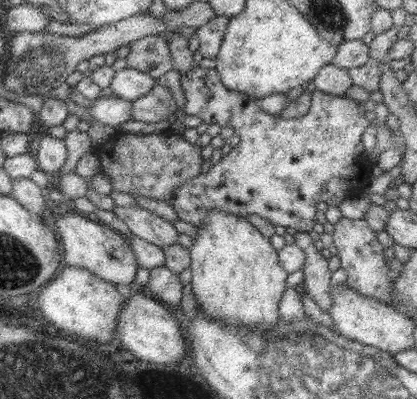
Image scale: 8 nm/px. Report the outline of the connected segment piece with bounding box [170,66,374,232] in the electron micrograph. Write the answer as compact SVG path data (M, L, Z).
M198 66L181 75L181 83L186 97L186 114L199 116L208 125L214 123L221 127L232 127L242 138L242 144L232 147L232 151L210 167L208 172L200 173L176 187L176 195L172 195L170 205L180 220L200 228L206 221L206 215L212 209L218 209L244 218L258 215L274 225L280 224L297 231L310 232L317 223L318 202L338 207L344 199L366 193L374 169L362 145L362 136L369 131L370 123L360 102L355 102L345 95L334 96L315 90L308 114L286 119L261 110L255 100L246 93L226 88L215 68Z

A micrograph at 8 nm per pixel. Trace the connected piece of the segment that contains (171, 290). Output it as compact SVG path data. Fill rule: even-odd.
M165 264L151 268L148 288L153 292L154 298L160 302L179 305L182 299L183 283L180 276L172 272Z

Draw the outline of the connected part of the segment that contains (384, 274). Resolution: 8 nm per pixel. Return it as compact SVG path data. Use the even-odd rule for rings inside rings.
M340 217L334 225L333 244L338 249L337 256L347 272L347 285L356 292L391 306L394 275L390 275L388 260L384 257L384 247L380 244L376 231L372 230L364 218L352 220Z

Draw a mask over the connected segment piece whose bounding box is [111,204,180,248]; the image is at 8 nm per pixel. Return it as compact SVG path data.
M114 205L111 210L126 222L132 234L158 246L166 247L178 243L177 228L164 218L143 207L122 207Z

